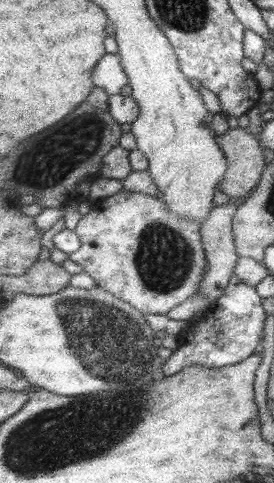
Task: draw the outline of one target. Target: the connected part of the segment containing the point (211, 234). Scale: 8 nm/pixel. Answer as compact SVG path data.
M230 199L227 205L216 207L209 213L209 217L203 221L201 227L203 246L206 249L209 265L207 265L206 274L203 277L201 286L199 286L198 293L201 294L201 298L209 302L216 303L225 293L225 287L229 285L233 275L236 275L235 269L240 256L238 255L235 242L234 217L239 209L239 205L241 205L239 199Z

